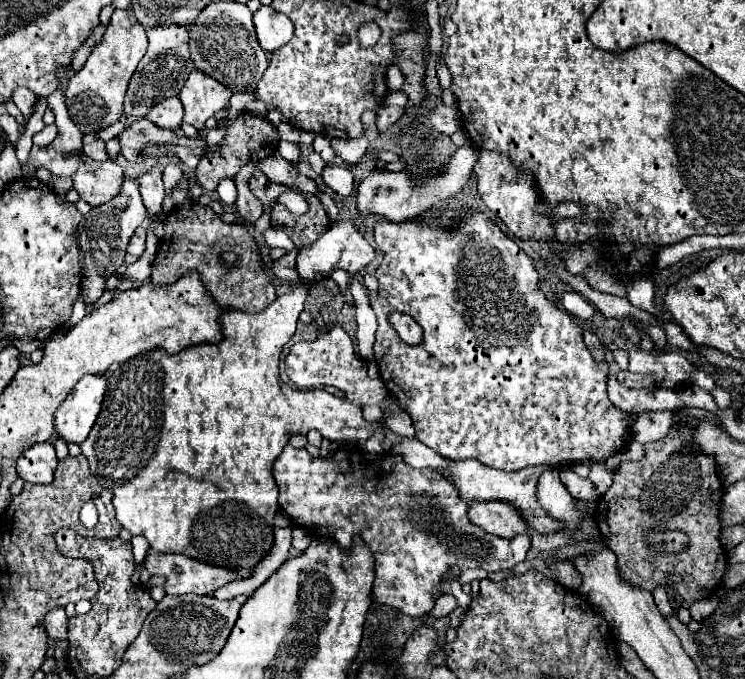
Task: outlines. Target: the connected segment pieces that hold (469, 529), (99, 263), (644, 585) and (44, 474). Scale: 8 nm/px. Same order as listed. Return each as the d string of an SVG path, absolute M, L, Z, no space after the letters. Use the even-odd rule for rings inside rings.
M287 445L283 449L283 453L279 455L279 459L275 461L273 465L273 479L279 487L279 507L291 517L291 521L299 527L303 527L309 535L313 537L333 537L343 549L351 545L353 541L353 535L361 535L363 541L369 545L369 549L373 551L375 555L375 583L373 583L373 597L377 599L377 603L381 605L389 605L393 609L399 609L403 613L411 613L411 617L421 617L421 615L427 615L431 609L433 609L433 603L435 603L435 593L451 594L458 602L458 606L463 607L471 603L471 596L463 592L459 577L453 580L447 579L447 571L451 565L457 565L459 569L469 569L469 567L481 567L485 571L505 571L505 569L511 569L515 567L517 563L521 563L531 547L531 537L527 537L527 533L521 533L517 535L515 539L501 539L501 537L491 537L489 533L483 533L483 529L475 529L467 519L463 519L463 499L457 497L455 489L451 489L451 483L449 481L443 481L443 477L439 477L439 473L431 473L429 469L411 469L407 465L403 465L401 461L395 461L395 457L387 457L387 455L381 455L381 457L367 457L365 453L361 453L359 447L341 447L335 455L331 457L311 457L305 449L297 449L293 445Z
M127 179L123 183L119 197L111 199L107 205L91 209L83 217L83 225L79 225L79 243L81 243L81 251L85 253L83 279L81 279L85 305L93 305L107 289L107 279L119 273L127 253L129 239L135 227L139 227L145 219L147 219L147 209L143 207L143 199L137 189L137 179Z
M671 429L669 435L655 443L645 443L641 461L623 461L613 475L613 485L597 501L597 527L607 547L617 555L619 575L635 587L653 593L655 587L675 587L683 601L695 603L707 597L721 585L727 569L725 551L719 543L719 497L723 485L719 481L715 459L701 455L693 445L691 429ZM647 529L681 529L691 535L691 545L675 555L651 553L645 547L643 533ZM679 575L681 581L673 583L671 577Z
M51 443L33 445L17 461L19 477L35 485L51 483L55 467L57 467L57 457L55 457L55 449Z

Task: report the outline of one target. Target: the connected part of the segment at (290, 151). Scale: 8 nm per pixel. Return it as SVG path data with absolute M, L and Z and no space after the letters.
M287 141L279 143L279 153L289 161L289 163L297 163L299 161L299 147Z

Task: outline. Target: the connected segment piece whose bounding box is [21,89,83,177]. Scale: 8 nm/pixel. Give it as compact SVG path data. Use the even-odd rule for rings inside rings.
M61 89L51 93L47 97L47 103L49 103L49 109L55 113L55 125L57 125L59 133L47 147L31 147L31 155L29 155L27 163L21 167L21 171L23 171L23 175L35 175L37 169L45 167L57 177L71 177L75 173L75 169L79 167L79 161L81 161L81 137L83 135L73 125L73 121L69 119L69 113L67 113L67 107L65 107L65 97L63 97Z

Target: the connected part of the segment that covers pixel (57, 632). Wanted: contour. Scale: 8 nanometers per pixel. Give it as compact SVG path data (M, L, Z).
M53 609L47 617L45 617L45 627L51 639L55 641L67 641L67 615L65 609Z

